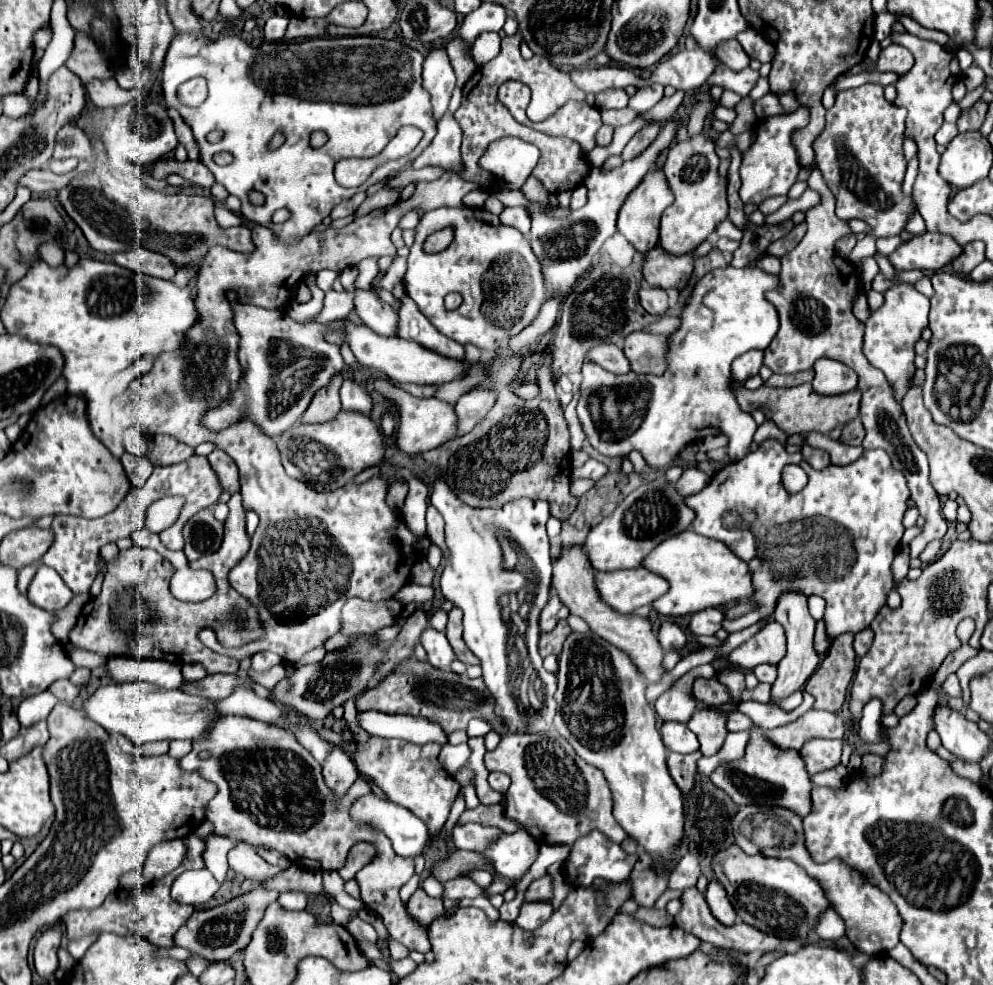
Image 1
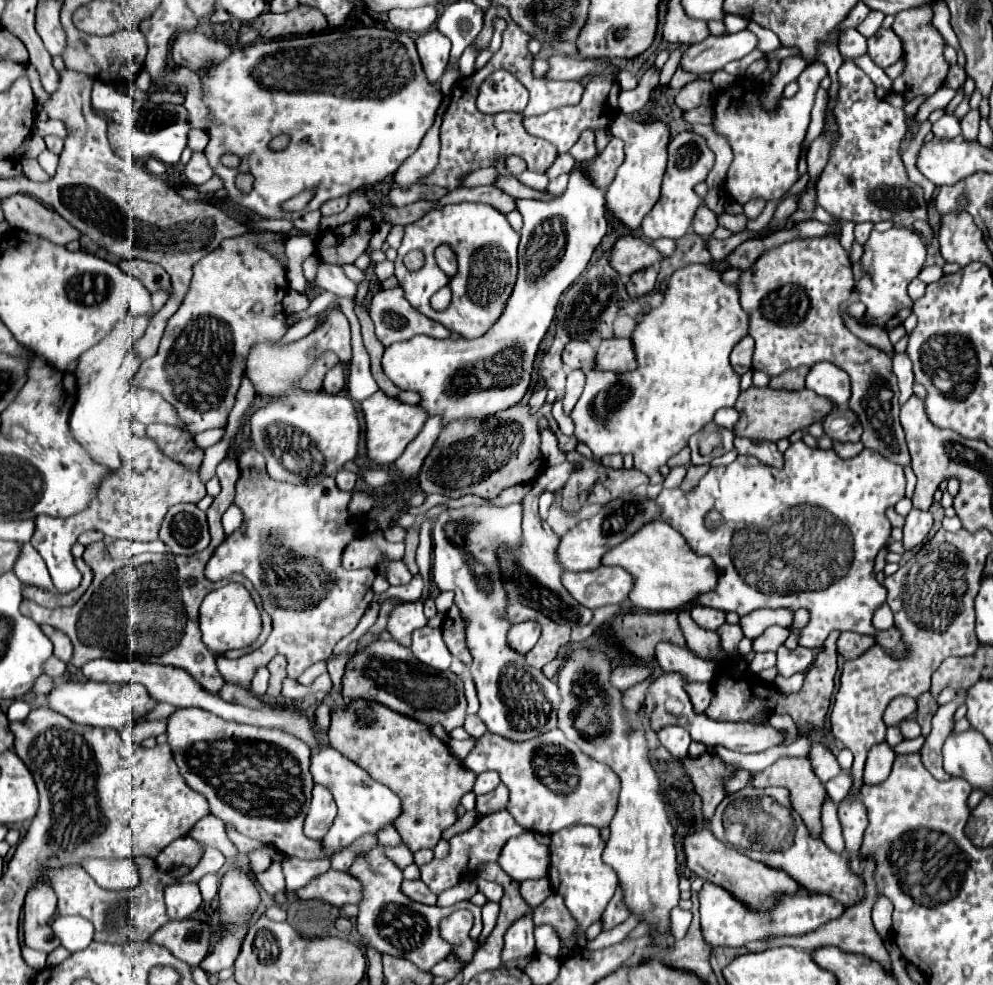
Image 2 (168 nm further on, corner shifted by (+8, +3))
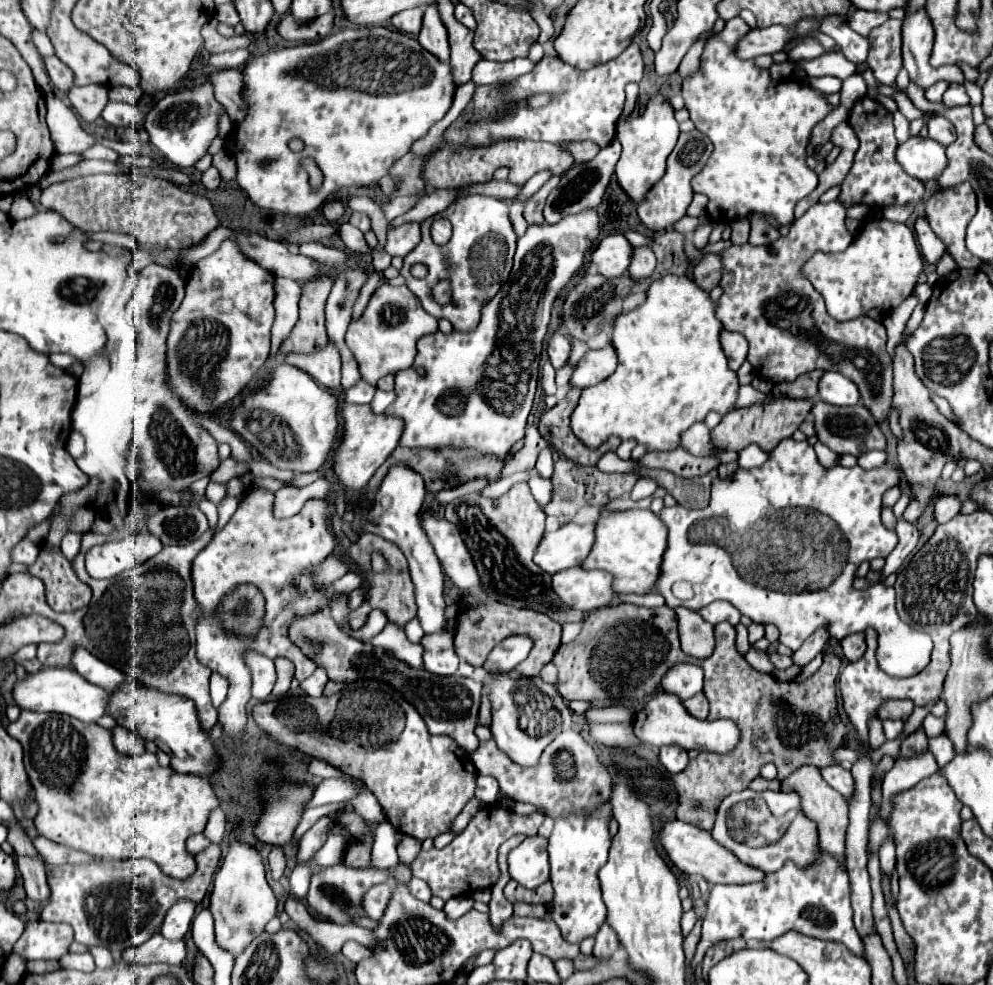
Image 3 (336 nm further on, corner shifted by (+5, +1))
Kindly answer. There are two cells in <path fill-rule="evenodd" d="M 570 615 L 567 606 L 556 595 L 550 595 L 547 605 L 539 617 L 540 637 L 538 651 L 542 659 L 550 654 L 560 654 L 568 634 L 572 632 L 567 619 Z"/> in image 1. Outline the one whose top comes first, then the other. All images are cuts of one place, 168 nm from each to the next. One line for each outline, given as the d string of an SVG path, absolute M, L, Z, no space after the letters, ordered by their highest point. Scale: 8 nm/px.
M550 595L547 605L543 608L539 617L540 633L549 633L555 628L559 620L568 619L570 611L560 602L556 595Z
M567 619L559 620L557 625L549 633L540 633L538 651L542 659L550 654L560 654L562 646L568 634L572 632L571 627L567 624Z

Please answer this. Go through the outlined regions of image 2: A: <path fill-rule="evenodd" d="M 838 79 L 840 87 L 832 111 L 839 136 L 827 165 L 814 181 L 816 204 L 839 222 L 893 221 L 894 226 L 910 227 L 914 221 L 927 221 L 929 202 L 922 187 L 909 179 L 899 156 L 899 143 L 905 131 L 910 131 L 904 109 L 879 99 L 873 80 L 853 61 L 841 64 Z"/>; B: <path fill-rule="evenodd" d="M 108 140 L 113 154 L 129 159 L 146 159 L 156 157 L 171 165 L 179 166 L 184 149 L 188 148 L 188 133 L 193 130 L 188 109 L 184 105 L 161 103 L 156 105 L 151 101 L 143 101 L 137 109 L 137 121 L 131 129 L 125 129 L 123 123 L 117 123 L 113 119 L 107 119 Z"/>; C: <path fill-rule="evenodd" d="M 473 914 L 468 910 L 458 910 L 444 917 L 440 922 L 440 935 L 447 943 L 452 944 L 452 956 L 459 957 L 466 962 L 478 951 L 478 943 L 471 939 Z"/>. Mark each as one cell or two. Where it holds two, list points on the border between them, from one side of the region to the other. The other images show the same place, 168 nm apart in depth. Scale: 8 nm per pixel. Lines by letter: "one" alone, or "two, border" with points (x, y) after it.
A: one
B: one
C: one

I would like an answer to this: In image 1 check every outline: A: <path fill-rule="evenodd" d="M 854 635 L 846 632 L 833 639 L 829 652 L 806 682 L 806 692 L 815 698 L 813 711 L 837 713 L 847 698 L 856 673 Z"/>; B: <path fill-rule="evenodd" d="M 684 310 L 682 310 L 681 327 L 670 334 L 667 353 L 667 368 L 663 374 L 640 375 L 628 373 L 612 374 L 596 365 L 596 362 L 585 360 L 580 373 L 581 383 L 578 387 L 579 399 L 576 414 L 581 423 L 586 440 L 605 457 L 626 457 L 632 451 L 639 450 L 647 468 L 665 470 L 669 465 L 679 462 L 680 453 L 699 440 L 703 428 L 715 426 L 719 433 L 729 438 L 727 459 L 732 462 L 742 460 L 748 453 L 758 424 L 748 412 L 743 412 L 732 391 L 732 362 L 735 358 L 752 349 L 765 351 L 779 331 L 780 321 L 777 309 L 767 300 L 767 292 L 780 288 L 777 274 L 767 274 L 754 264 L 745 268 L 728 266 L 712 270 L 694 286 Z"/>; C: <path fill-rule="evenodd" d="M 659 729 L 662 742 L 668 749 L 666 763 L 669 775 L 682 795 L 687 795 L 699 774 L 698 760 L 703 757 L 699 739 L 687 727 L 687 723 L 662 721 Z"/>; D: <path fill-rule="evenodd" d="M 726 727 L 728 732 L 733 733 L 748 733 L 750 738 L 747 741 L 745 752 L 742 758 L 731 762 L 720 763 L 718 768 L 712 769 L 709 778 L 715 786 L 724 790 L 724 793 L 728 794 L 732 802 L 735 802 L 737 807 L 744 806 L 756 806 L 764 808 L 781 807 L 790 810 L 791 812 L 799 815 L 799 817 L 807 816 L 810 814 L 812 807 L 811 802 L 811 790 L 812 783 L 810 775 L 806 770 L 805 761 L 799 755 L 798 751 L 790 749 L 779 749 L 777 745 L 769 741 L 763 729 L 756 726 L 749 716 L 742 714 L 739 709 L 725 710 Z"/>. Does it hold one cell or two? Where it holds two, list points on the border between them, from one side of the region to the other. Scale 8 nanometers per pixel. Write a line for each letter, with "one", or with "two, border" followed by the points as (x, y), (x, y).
A: one
B: one
C: two, border (700, 749), (683, 754), (668, 751)
D: one

